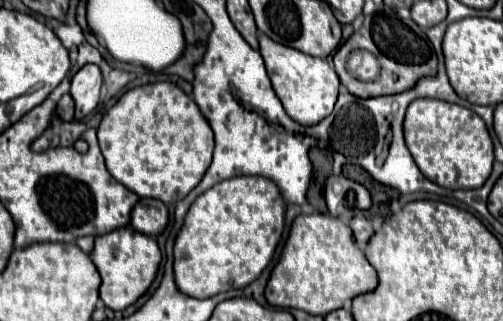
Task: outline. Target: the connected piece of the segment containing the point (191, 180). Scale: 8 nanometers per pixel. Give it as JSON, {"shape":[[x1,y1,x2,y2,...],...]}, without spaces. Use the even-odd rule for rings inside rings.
{"shape":[[153,82,127,90,101,118,97,128,101,152,105,156,107,170,115,180,125,184,131,192,141,198,155,198,161,202,183,200,203,178,211,164,213,154,213,130,203,118,197,104,171,82]]}

